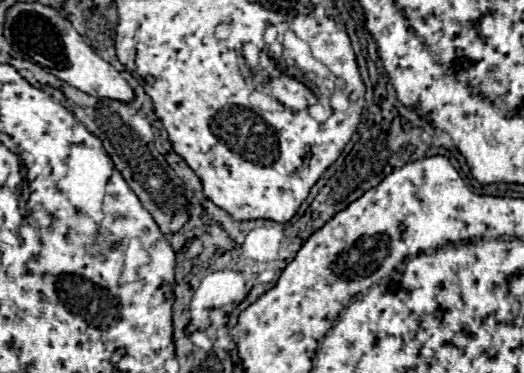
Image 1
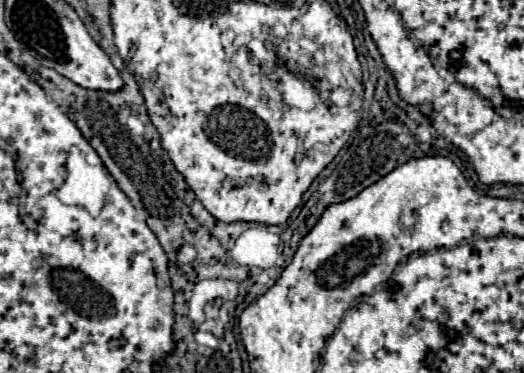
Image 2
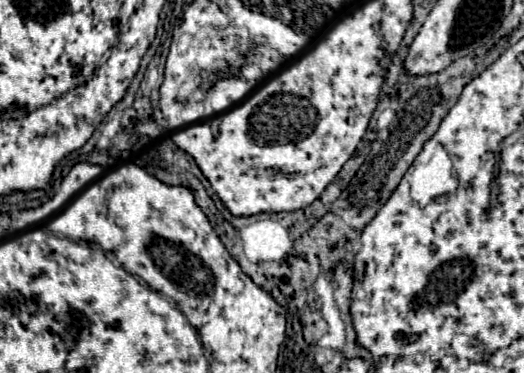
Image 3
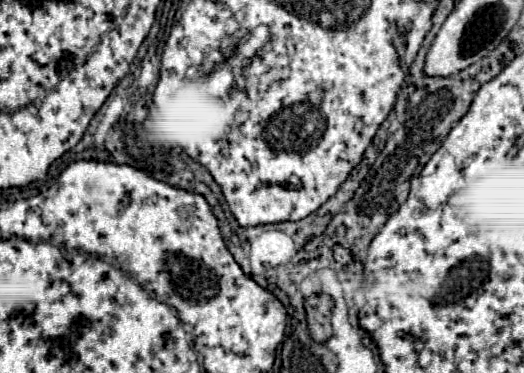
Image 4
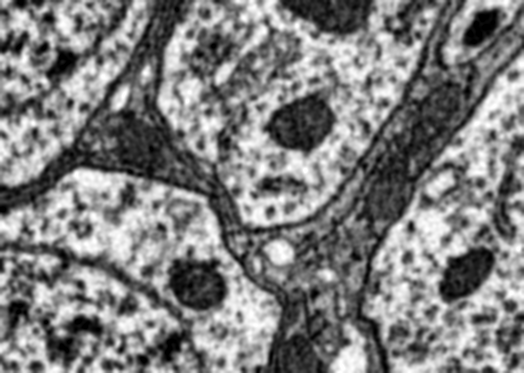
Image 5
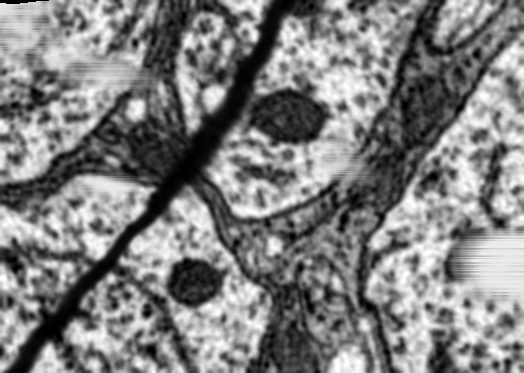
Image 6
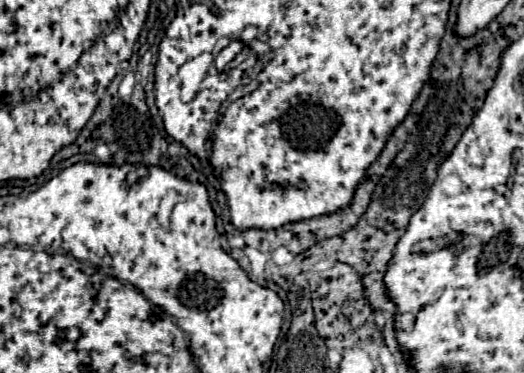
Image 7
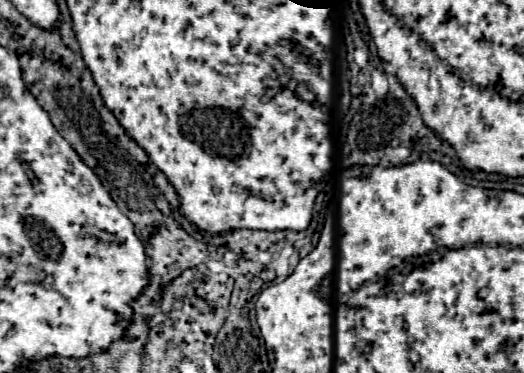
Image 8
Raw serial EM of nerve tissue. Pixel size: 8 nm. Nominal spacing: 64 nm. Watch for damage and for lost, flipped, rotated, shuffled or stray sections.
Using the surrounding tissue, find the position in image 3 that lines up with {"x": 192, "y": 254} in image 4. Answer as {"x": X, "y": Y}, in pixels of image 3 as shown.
{"x": 186, "y": 248}

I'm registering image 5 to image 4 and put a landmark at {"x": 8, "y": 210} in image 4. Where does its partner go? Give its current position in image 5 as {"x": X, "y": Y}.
{"x": 3, "y": 217}

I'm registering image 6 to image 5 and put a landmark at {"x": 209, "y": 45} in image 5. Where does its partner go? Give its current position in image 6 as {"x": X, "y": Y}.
{"x": 223, "y": 62}

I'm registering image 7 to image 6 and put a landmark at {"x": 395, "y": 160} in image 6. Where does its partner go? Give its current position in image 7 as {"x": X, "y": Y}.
{"x": 407, "y": 169}

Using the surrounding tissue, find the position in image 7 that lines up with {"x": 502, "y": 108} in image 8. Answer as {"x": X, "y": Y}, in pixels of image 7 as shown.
{"x": 14, "y": 110}

